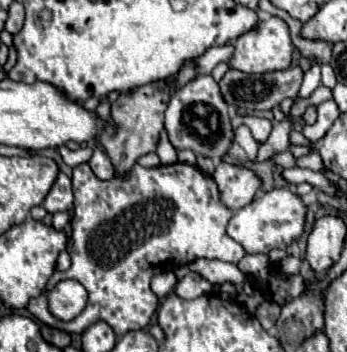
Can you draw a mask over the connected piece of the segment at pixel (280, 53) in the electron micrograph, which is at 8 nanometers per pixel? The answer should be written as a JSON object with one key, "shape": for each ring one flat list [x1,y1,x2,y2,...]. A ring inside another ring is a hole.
{"shape":[[270,16,268,20,260,20,250,32,244,32,242,36,238,36,234,42,234,48,236,50,232,56,232,68,238,68,240,72,246,72,246,74,286,70,292,64,294,46,290,40,290,30,288,30,288,24,278,16]]}

